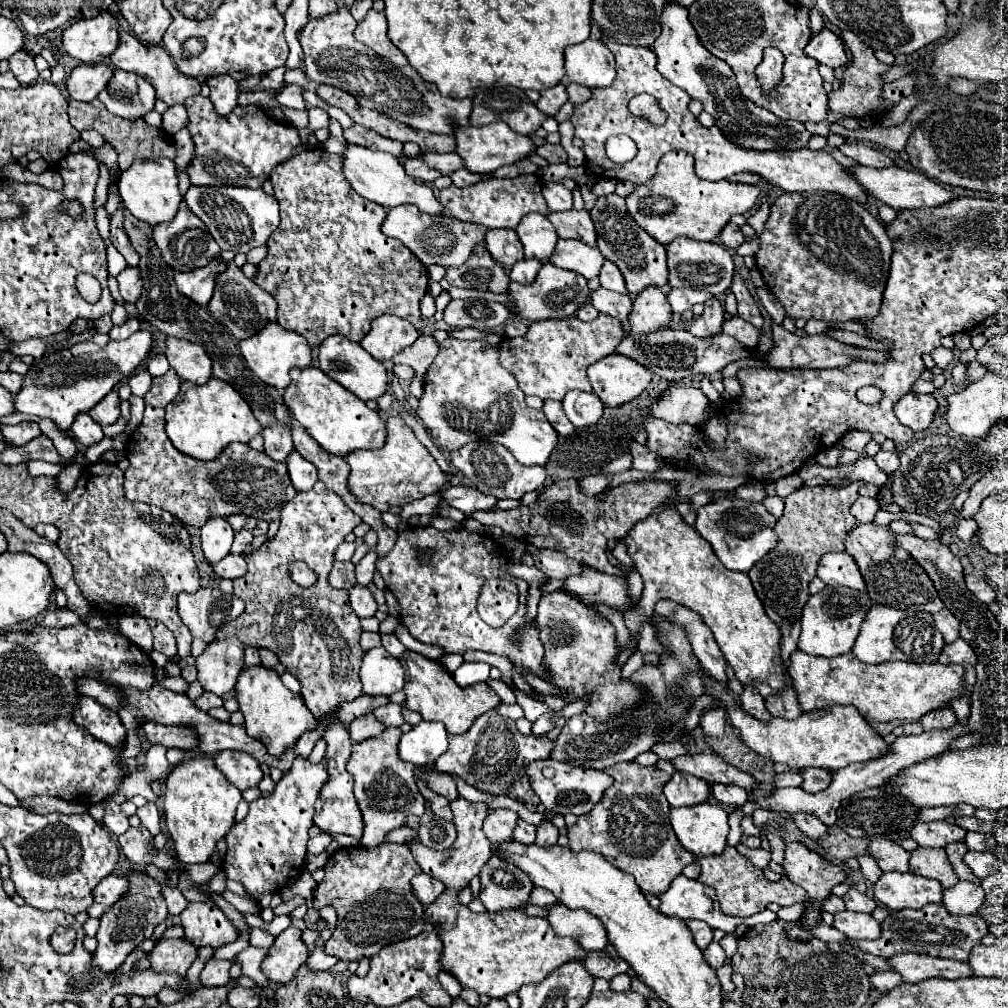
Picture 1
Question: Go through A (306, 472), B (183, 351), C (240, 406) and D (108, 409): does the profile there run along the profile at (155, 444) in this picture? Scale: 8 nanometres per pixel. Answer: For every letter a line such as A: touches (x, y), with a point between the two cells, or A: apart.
A: touches (290, 476)
B: touches (176, 373)
C: touches (186, 453)
D: apart

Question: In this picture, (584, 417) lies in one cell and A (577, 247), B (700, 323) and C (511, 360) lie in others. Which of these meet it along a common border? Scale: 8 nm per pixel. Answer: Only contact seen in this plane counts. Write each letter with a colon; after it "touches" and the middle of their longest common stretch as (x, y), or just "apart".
A: apart
B: apart
C: touches (575, 389)

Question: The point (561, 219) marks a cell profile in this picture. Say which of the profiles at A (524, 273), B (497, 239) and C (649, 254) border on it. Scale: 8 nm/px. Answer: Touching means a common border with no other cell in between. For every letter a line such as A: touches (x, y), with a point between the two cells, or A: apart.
A: apart
B: apart
C: touches (595, 228)

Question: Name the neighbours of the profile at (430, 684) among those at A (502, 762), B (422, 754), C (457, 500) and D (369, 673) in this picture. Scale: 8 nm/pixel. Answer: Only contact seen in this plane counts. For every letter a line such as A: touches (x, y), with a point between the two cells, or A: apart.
A: touches (472, 724)
B: touches (439, 722)
C: apart
D: touches (404, 672)

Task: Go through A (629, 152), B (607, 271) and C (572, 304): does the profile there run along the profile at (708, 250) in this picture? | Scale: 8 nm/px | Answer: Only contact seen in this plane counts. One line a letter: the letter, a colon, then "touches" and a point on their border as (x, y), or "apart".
A: apart
B: apart
C: apart

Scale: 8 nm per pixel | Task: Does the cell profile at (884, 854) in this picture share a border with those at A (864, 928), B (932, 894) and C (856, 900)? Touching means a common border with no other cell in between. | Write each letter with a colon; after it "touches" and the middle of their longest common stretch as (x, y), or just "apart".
A: apart
B: touches (897, 871)
C: apart

